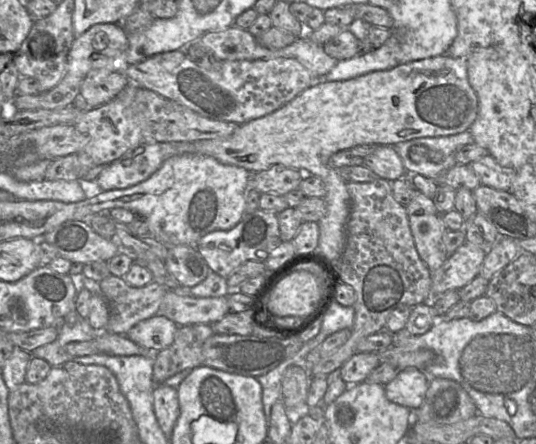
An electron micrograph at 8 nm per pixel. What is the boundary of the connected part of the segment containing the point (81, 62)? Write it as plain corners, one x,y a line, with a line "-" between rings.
120,23
93,25
76,37
68,54
67,70
86,76
96,69
124,72
129,66
129,39

